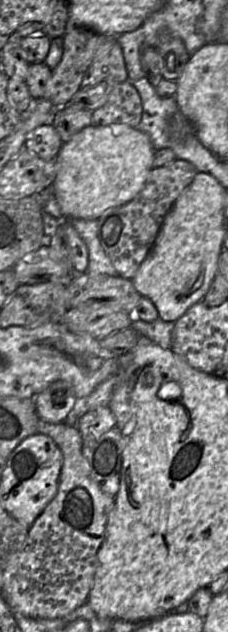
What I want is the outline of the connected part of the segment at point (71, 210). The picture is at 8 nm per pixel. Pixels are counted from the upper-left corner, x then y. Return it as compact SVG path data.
M91 124L76 133L62 144L56 156L57 173L52 186L62 220L98 220L108 209L131 201L154 168L154 153L150 137L137 127Z

